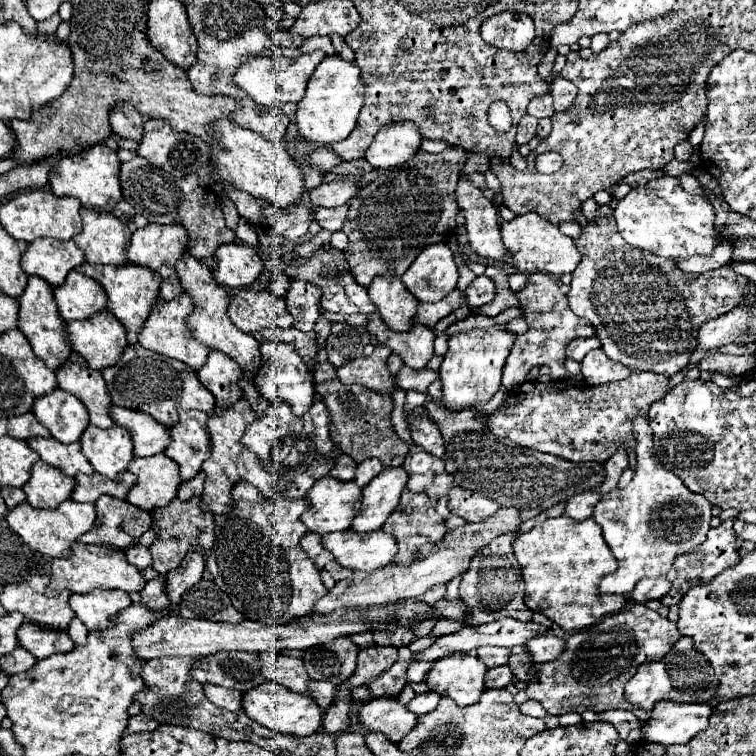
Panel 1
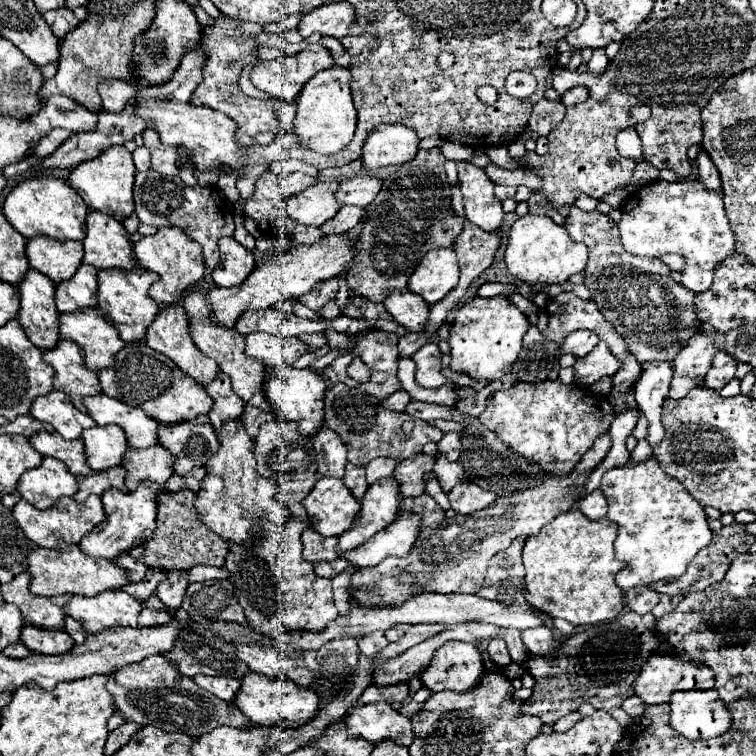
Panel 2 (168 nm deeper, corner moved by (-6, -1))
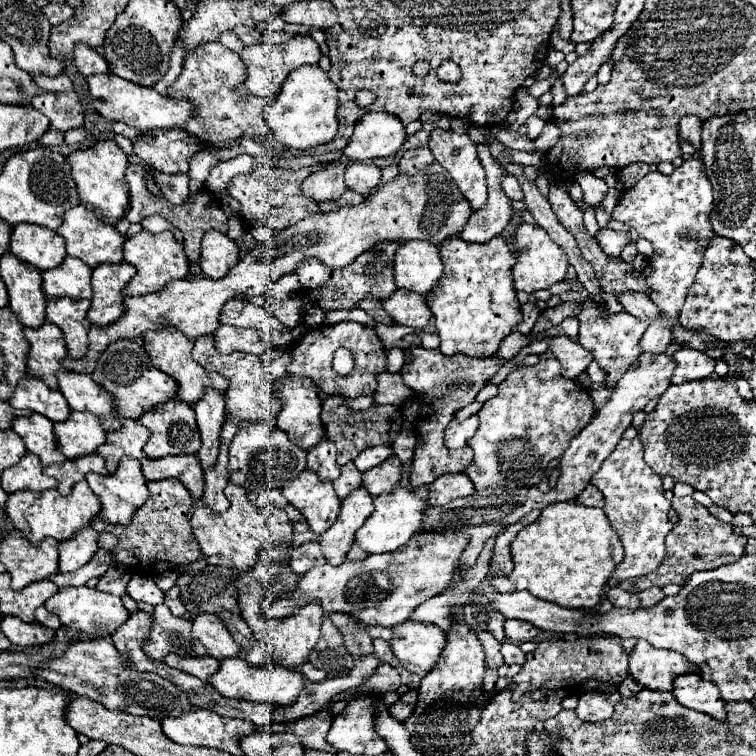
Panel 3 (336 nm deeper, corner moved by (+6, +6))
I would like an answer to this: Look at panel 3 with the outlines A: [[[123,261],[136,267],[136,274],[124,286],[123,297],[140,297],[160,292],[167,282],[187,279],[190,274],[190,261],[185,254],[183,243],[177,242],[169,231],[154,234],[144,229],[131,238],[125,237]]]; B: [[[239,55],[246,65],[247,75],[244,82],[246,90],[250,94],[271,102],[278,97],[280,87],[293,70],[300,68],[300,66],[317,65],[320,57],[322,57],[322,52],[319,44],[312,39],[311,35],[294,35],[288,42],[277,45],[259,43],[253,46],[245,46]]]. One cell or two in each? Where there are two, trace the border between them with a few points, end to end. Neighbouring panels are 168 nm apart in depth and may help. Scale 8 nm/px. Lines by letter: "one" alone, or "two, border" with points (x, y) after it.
A: one
B: one

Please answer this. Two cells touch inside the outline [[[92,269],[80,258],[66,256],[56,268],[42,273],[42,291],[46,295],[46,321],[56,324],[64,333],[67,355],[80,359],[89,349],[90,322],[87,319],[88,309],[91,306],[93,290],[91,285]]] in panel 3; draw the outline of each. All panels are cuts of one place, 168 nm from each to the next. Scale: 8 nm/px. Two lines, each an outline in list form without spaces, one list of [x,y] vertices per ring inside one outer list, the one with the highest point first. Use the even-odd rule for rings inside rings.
[[[66,256],[56,268],[42,273],[42,291],[48,298],[92,299],[91,273],[80,258]]]
[[[46,297],[46,321],[56,324],[64,333],[64,340],[67,348],[67,355],[71,358],[80,359],[89,349],[90,322],[87,319],[88,309],[91,306],[91,299],[74,299],[68,297],[48,298]]]

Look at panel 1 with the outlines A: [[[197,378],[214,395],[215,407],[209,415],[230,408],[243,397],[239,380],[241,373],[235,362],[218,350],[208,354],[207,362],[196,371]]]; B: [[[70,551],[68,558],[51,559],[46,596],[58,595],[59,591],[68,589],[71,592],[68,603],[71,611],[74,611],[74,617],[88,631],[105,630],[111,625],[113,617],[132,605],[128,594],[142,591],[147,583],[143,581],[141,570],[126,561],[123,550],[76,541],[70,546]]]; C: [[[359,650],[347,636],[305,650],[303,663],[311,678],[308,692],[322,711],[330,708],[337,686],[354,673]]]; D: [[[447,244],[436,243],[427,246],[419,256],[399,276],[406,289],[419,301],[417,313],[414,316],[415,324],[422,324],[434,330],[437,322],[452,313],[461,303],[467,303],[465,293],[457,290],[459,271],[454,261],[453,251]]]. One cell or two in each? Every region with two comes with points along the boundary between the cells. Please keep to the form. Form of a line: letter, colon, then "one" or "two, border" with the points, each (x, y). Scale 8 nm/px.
A: one
B: two, border (71, 593), (88, 593), (93, 590), (112, 588), (122, 589), (128, 593)
C: two, border (311, 679), (327, 680), (336, 687)
D: two, border (455, 289), (449, 291), (438, 301), (419, 303)

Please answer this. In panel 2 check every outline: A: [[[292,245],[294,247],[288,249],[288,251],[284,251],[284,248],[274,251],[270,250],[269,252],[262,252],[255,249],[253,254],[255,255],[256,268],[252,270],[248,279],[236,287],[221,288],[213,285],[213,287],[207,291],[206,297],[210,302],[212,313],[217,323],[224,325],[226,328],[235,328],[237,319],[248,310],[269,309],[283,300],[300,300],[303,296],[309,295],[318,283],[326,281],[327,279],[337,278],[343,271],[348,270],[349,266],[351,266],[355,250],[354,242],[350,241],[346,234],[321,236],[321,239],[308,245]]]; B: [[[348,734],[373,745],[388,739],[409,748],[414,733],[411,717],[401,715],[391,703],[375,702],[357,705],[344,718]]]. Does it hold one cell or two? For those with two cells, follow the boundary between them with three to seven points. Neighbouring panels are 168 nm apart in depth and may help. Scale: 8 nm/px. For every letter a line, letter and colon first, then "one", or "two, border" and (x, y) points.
A: one
B: one

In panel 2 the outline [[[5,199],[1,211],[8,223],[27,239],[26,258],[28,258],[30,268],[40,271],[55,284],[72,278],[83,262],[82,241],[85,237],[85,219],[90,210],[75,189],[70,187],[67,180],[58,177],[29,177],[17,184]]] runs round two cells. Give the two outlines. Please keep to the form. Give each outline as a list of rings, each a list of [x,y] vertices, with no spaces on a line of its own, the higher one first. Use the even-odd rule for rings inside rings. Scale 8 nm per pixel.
[[[52,176],[29,177],[17,184],[5,199],[1,211],[8,223],[25,239],[45,236],[57,241],[83,241],[85,219],[90,208],[67,180]]]
[[[38,236],[27,240],[26,258],[31,269],[46,275],[58,284],[72,278],[83,262],[82,241],[57,241]]]

